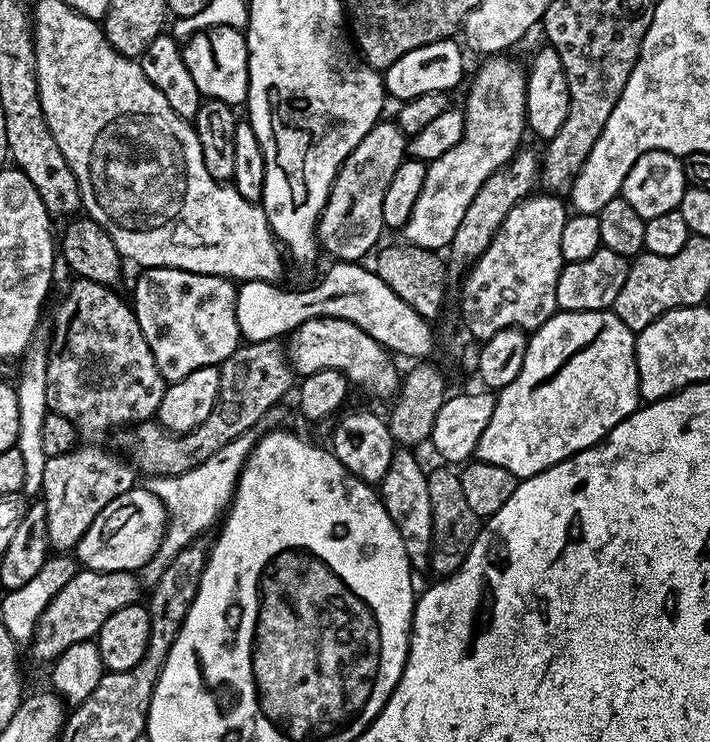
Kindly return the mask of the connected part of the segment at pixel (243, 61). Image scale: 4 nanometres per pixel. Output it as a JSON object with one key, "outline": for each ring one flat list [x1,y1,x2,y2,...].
{"outline":[[202,28,183,45,186,70,194,78,201,97,221,100,233,106,243,105,248,99,248,42,239,28]]}

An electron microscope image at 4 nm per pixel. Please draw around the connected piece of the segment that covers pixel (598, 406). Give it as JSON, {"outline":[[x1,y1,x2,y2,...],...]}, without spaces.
{"outline":[[612,310,603,312,557,311,555,316,551,316,541,328,535,329,529,335,526,358,522,362,522,370,518,370,518,378,514,378,514,382,510,382,510,386,499,389,494,414,490,414,490,423,486,426,486,430,482,430,482,438,478,438,478,446,474,453,475,459,490,462,494,466,502,466,502,470,510,470,510,474,514,474,517,478,523,478,538,474,563,460,570,460,582,450,595,448,607,436,609,430,618,426,618,422,622,422,629,414,641,407,638,366,635,365,636,335,637,333,631,332,626,326,626,322,622,322,622,318,618,318,615,311]]}

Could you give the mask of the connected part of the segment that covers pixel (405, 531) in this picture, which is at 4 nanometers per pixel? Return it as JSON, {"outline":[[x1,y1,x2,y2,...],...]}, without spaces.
{"outline":[[398,450,392,456,390,470,386,470,386,478,378,485,378,495,386,506,386,514,394,522,398,534,402,538,402,546,406,546,408,561,413,569,427,569,430,564,432,550,432,507,430,506,430,486,426,468,416,461,412,450]]}

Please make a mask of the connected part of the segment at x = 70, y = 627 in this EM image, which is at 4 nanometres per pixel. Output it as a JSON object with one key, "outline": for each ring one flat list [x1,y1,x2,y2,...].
{"outline":[[77,570,74,578,46,606,36,624,36,635,31,641,32,652,40,660,55,661,70,646,99,636,102,622,110,614,118,614,126,606,141,599,142,580,136,572,89,572]]}

